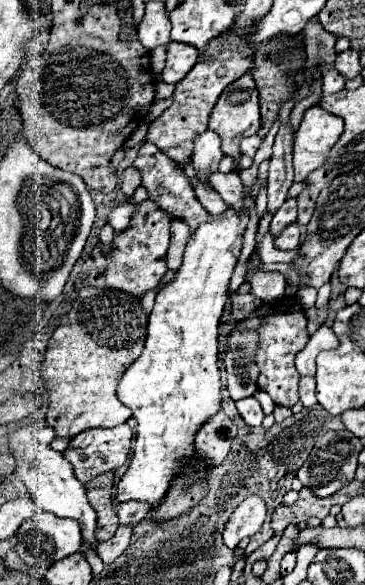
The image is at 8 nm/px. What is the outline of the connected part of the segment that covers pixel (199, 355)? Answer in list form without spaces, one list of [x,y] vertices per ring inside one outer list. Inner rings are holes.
[[[256,180],[250,190],[244,188],[244,208],[238,212],[232,206],[226,212],[212,216],[208,222],[200,224],[188,238],[184,248],[184,258],[172,282],[164,284],[156,294],[154,310],[148,318],[148,336],[146,346],[140,358],[124,372],[118,384],[118,398],[124,406],[132,410],[132,418],[136,420],[136,440],[134,452],[130,458],[130,466],[126,474],[116,484],[116,500],[144,500],[150,506],[156,506],[178,468],[194,456],[194,434],[196,430],[220,408],[220,368],[218,368],[218,322],[228,300],[228,282],[238,262],[244,230],[248,224],[250,208],[262,188],[262,182]]]

